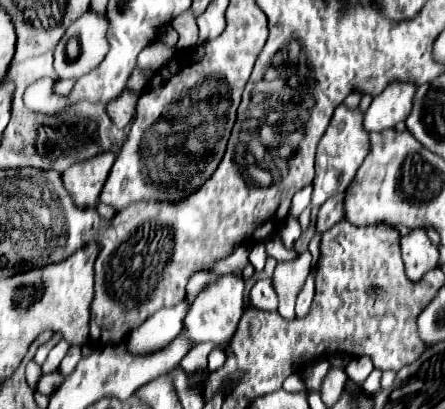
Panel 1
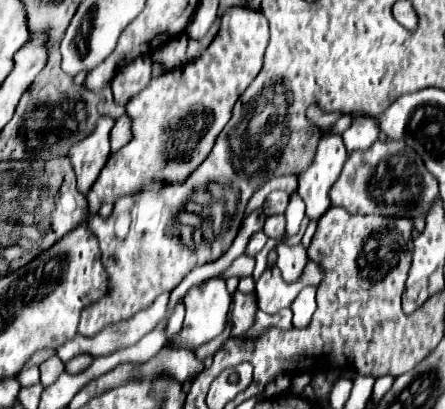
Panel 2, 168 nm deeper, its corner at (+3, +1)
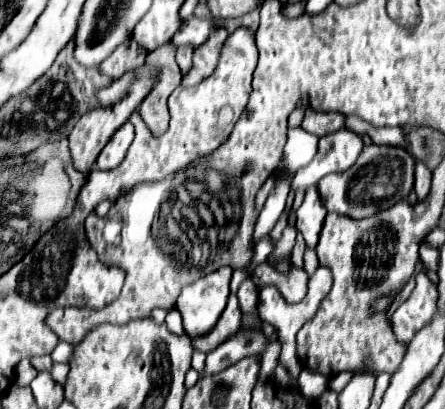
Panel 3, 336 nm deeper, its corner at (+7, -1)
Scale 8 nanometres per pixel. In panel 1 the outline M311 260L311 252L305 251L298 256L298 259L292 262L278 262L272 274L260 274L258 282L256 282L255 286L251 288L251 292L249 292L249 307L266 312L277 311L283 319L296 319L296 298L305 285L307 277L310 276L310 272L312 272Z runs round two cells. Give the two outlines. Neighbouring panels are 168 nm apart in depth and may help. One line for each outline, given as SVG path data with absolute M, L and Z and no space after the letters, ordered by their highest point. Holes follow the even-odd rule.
M305 251L292 262L278 262L273 273L269 274L278 296L277 313L283 319L296 319L296 298L312 272L311 260L311 252Z
M260 274L258 282L249 292L249 307L266 312L275 312L278 307L278 296L273 289L272 280L267 274Z

